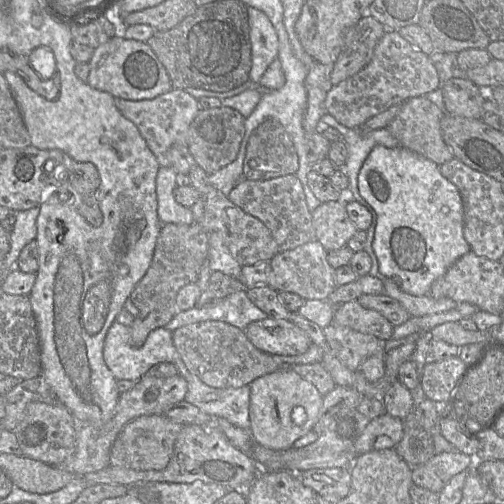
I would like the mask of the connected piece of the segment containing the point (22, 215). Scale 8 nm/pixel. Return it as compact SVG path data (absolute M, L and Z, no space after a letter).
M34 207L29 210L18 211L14 228L9 233L10 249L2 261L2 269L10 271L15 268L16 261L21 250L26 244L36 239L36 221L39 215L40 208Z

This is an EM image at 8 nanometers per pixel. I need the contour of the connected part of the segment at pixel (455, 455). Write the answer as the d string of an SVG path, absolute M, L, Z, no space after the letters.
M460 451L442 452L412 468L412 481L416 486L440 493L453 476L467 471L475 463L473 457Z

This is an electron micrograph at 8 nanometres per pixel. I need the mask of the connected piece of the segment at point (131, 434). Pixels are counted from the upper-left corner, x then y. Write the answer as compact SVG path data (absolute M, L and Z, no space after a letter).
M163 414L140 416L128 422L118 434L110 450L110 465L133 470L163 470L173 454L175 441L183 425Z

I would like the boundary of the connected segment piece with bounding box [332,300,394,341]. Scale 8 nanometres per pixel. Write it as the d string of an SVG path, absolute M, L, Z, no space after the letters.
M357 300L335 306L333 323L387 341L394 326L379 312L364 308Z

